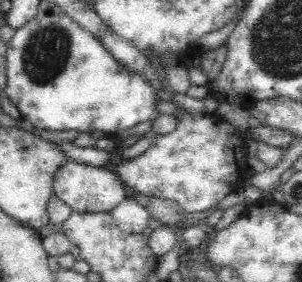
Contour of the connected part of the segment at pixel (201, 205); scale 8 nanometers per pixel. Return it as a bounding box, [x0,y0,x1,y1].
[115,103,247,213]

